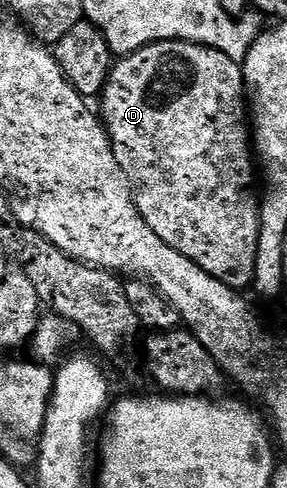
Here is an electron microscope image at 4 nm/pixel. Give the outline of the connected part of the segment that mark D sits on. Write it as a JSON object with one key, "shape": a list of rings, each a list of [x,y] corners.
{"shape":[[[155,41],[153,45],[147,45],[138,51],[121,56],[113,64],[112,71],[108,74],[108,84],[105,85],[102,94],[103,101],[102,120],[108,130],[108,138],[112,141],[112,150],[118,163],[122,163],[122,171],[126,171],[128,182],[132,184],[132,198],[136,200],[138,211],[142,219],[146,219],[154,235],[158,235],[158,239],[174,247],[174,251],[186,255],[186,259],[198,263],[198,267],[214,275],[214,279],[226,283],[231,289],[247,290],[252,284],[256,270],[261,198],[258,196],[258,169],[252,166],[254,145],[250,140],[250,113],[246,108],[243,68],[222,51],[205,45],[195,45],[192,41]]]}

